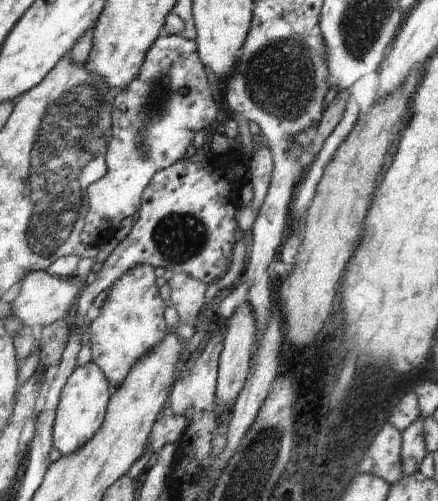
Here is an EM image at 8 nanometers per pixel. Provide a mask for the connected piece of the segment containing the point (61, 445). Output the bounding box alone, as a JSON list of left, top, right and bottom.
[53,361,112,455]

